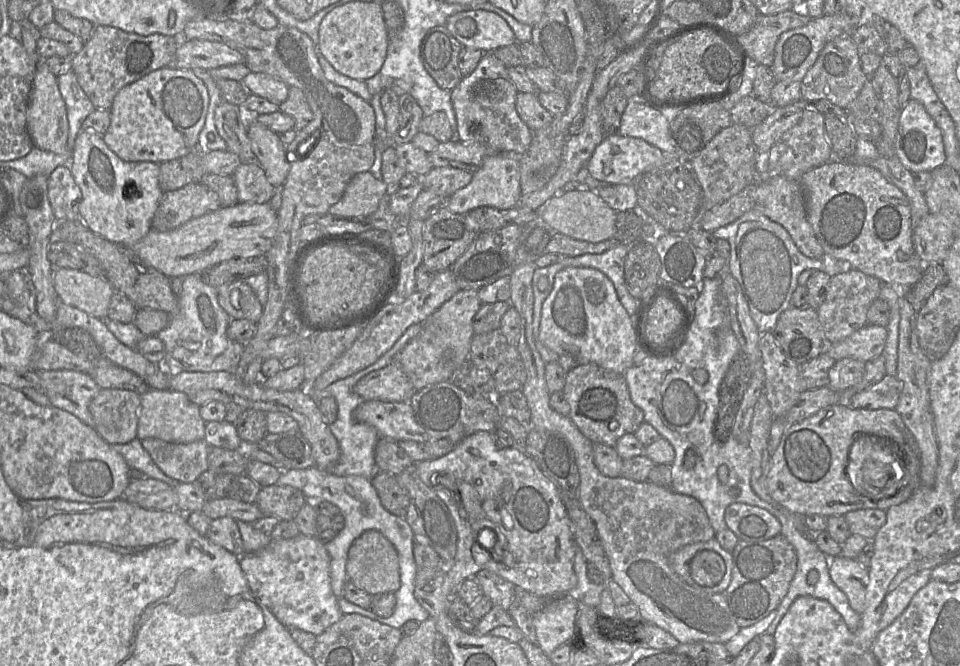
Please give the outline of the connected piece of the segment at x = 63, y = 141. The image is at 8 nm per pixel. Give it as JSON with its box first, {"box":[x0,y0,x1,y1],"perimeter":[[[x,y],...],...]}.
{"box":[27,60,69,154],"perimeter":[[[45,60],[37,64],[27,107],[27,131],[35,147],[55,154],[68,154],[69,123],[66,104],[58,87],[57,77],[49,70]]]}

